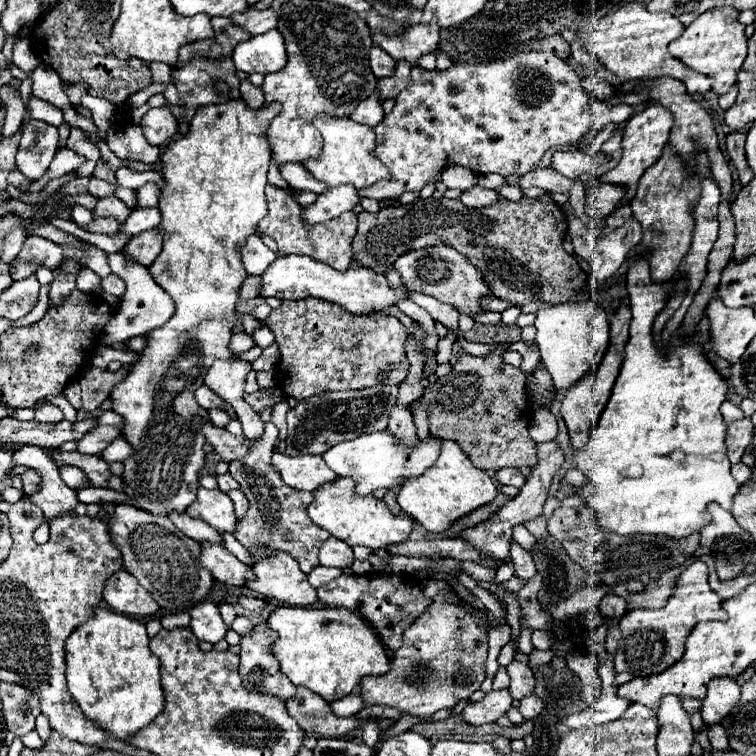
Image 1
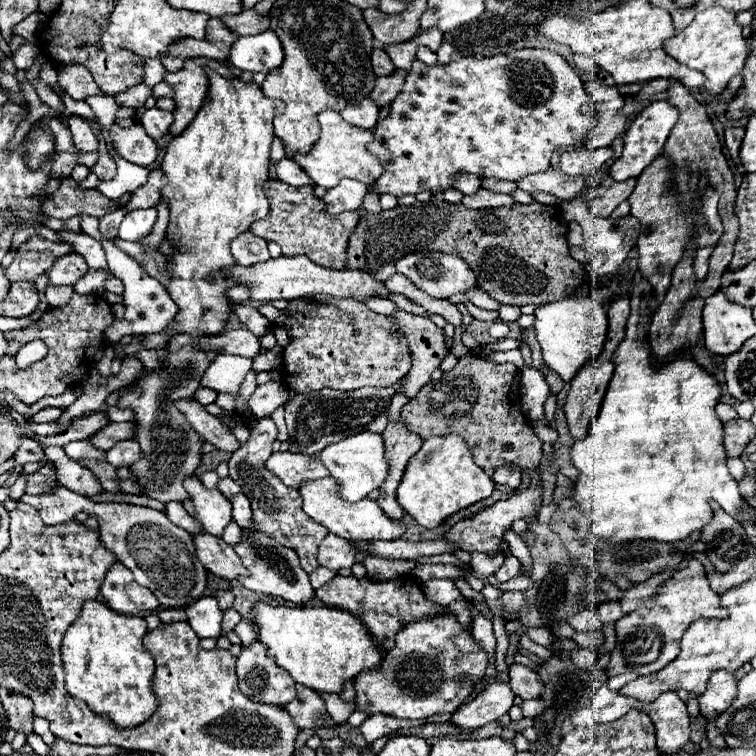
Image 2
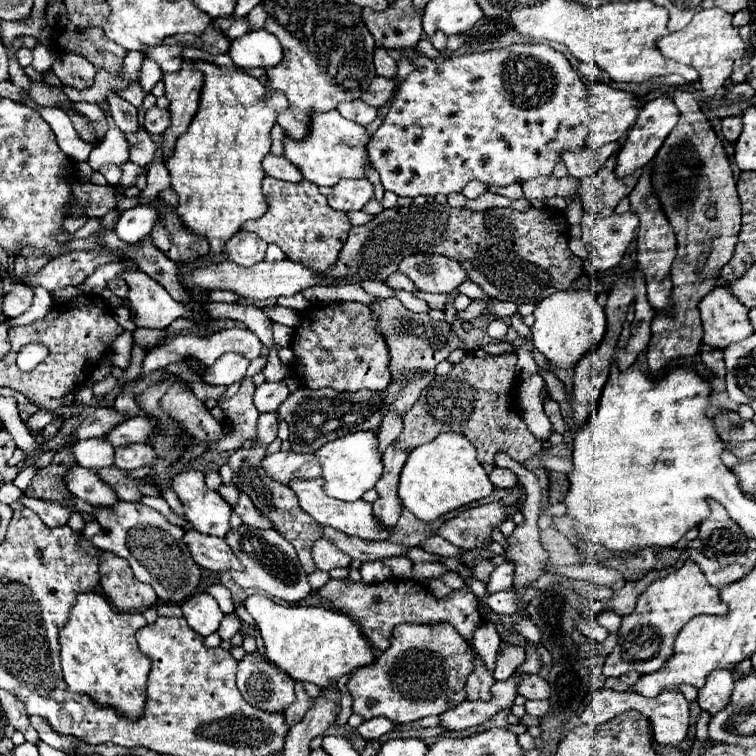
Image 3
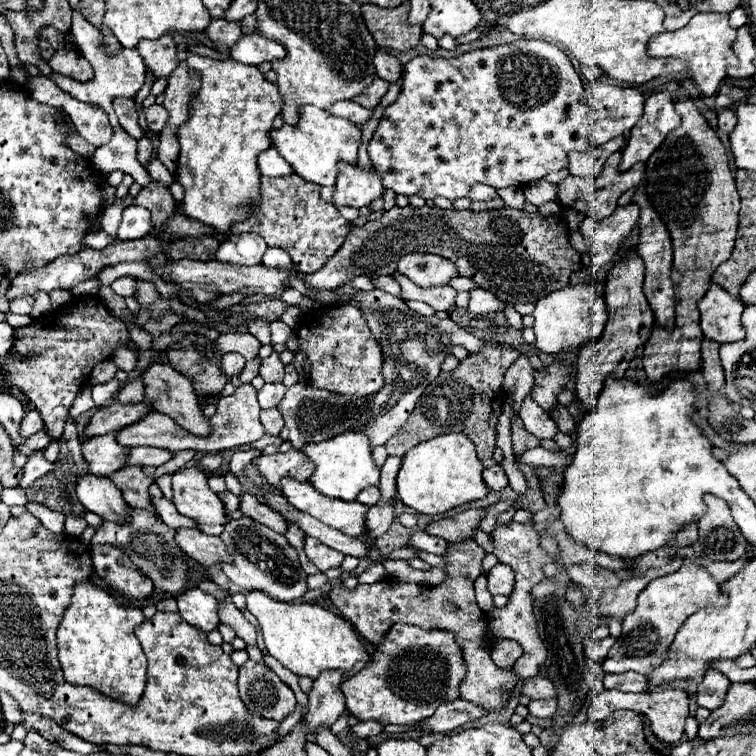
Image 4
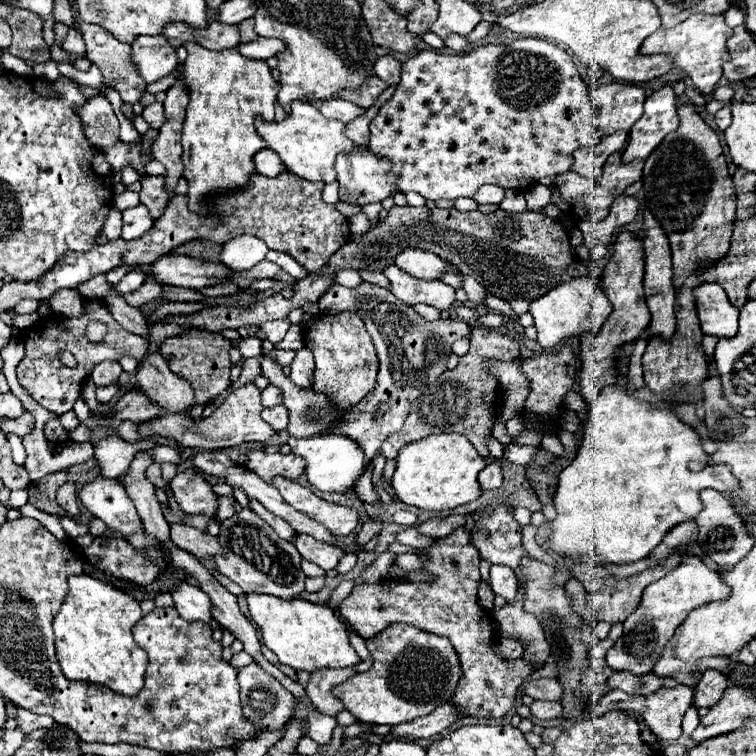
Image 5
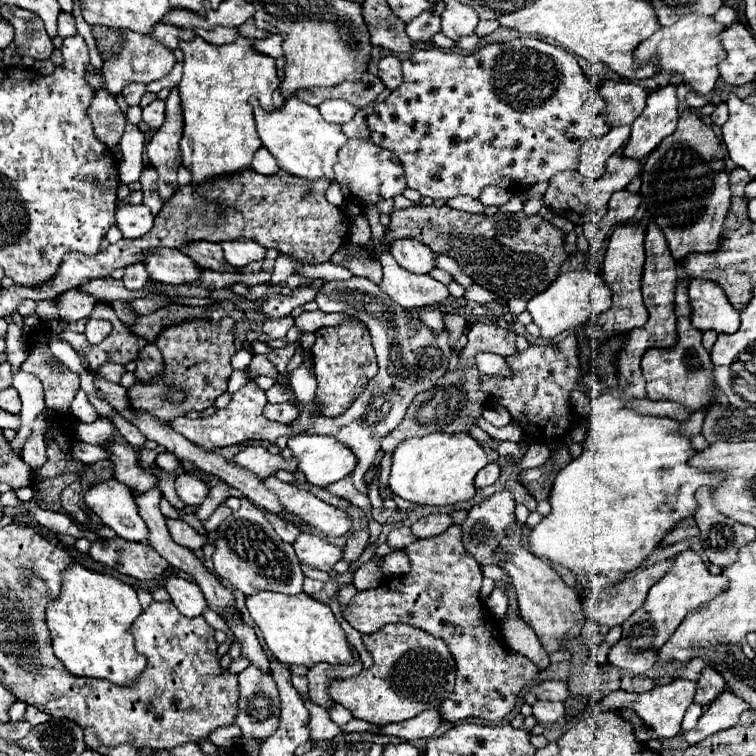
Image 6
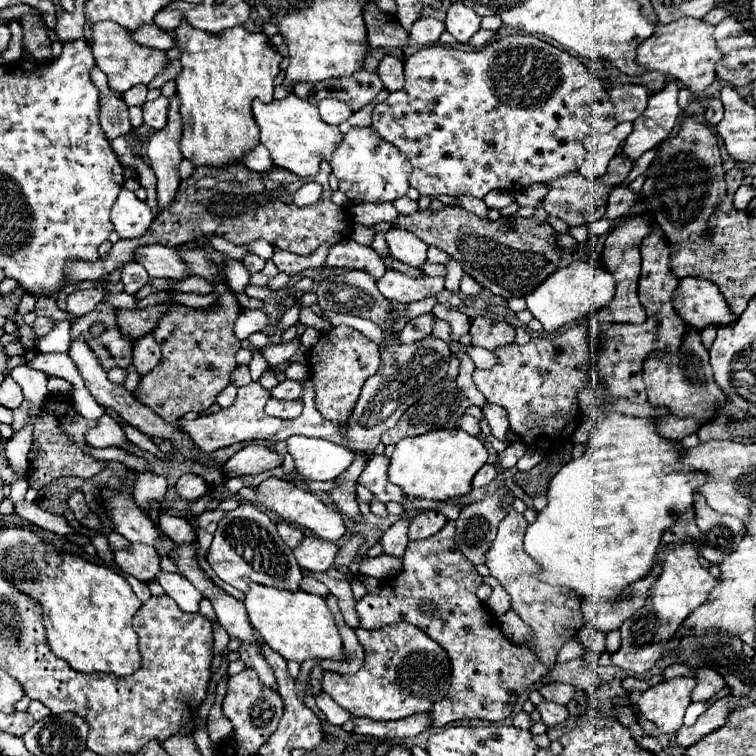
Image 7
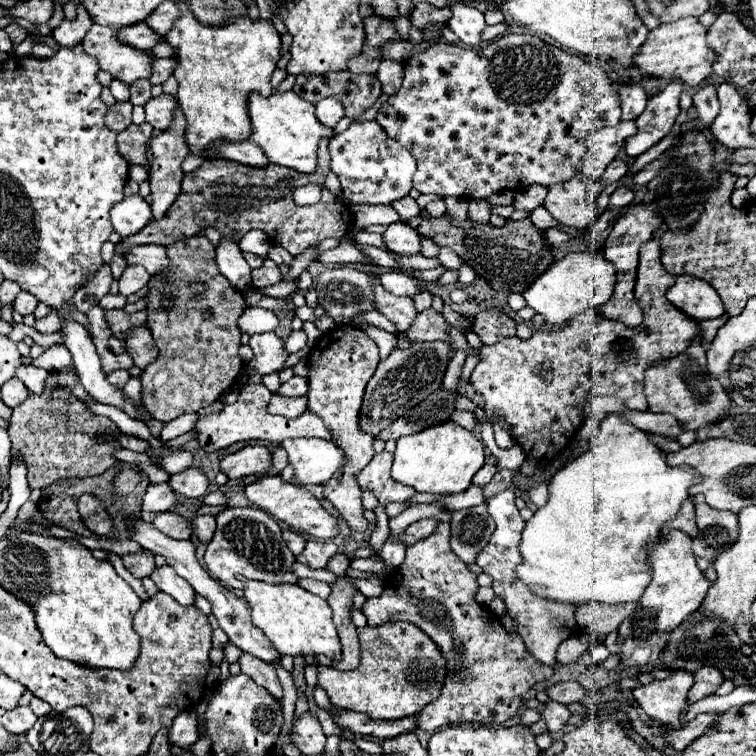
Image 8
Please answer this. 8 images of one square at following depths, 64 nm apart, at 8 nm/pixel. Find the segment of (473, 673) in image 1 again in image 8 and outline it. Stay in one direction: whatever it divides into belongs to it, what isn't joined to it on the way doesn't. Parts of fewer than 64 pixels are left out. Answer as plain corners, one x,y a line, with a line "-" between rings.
388,622
358,628
360,666
350,672
332,666
316,666
318,684
326,690
332,704
364,712
378,720
398,720
414,716
438,698
446,676
446,662
436,644
410,622

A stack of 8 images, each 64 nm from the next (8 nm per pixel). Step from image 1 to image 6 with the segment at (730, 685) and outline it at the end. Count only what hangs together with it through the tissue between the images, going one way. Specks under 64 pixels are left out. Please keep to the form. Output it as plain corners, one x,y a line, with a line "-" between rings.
704,668
702,676
698,680
698,688
696,688
696,696
694,702
700,706
708,706
710,702
714,702
722,692
726,690
726,682
724,678
712,670
712,668

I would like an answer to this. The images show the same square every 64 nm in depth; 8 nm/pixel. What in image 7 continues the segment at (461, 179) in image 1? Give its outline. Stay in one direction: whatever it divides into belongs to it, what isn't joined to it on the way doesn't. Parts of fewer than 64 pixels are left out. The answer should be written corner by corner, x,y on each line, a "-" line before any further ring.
492,190
492,192
488,192
484,196
484,202
486,202
488,208
500,210
500,208
504,208
504,206
508,206
508,204
514,202
514,194
508,192
508,190

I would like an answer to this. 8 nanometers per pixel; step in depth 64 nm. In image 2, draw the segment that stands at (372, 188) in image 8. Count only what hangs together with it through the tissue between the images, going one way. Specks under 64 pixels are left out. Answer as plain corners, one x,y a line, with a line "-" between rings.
344,178
336,188
330,188
324,194
326,210
330,214
340,214
346,210
358,210
358,208
362,208
362,200
368,192
370,192
370,188
366,184
360,184
358,180

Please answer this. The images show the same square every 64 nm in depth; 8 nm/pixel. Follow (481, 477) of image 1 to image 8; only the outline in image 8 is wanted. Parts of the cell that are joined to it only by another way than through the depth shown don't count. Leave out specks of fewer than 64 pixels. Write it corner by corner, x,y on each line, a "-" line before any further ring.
448,420
444,424
426,428
426,432
416,432
396,442
392,478
400,484
416,488
418,492
456,494
464,492
472,484
472,478
478,468
484,466
484,460
486,454
482,442
478,442
470,430

